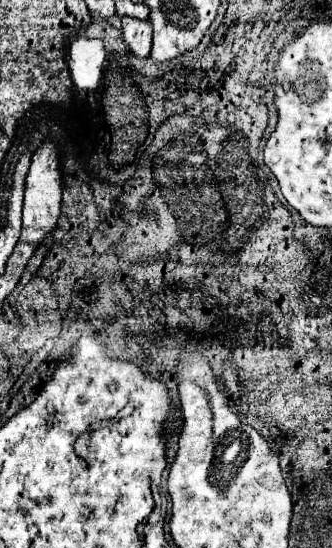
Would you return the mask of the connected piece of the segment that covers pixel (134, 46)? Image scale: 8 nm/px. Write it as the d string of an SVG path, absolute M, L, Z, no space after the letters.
M122 17L122 37L128 49L138 57L148 57L152 47L152 25L150 19L136 19L136 17Z

